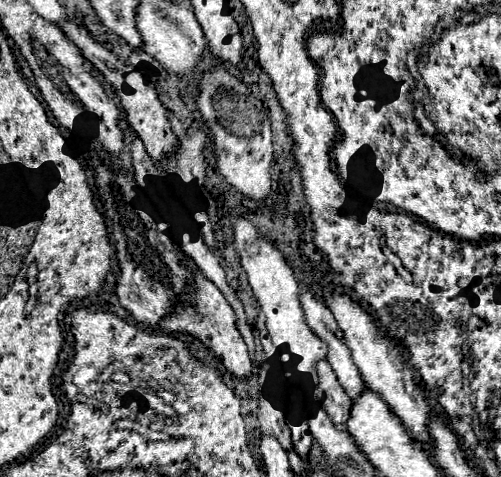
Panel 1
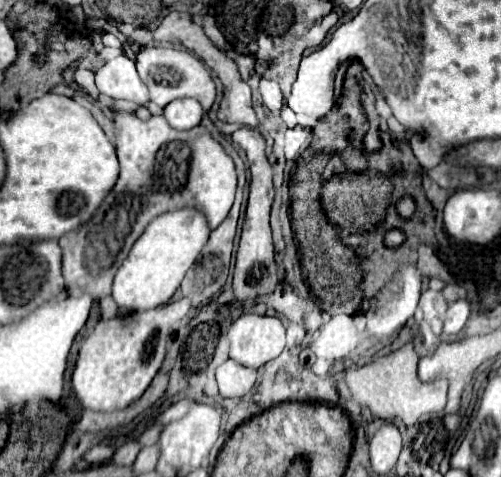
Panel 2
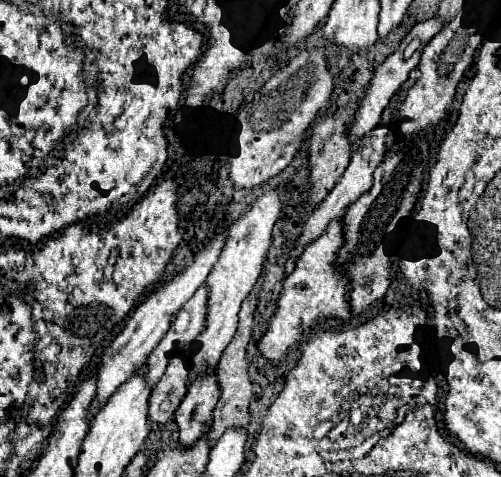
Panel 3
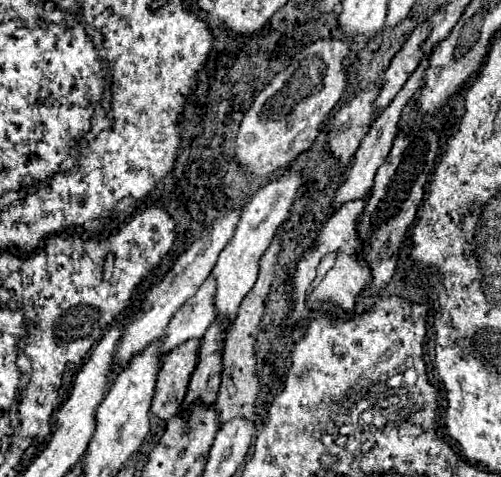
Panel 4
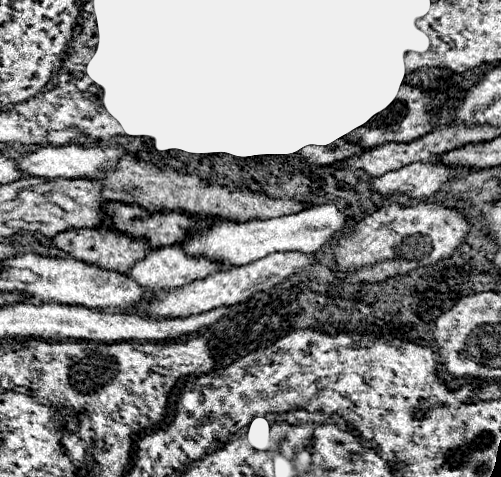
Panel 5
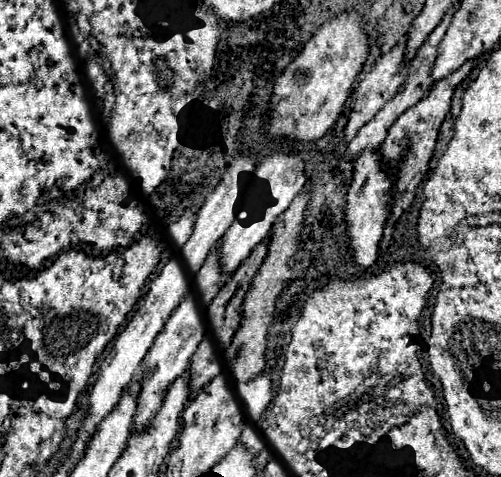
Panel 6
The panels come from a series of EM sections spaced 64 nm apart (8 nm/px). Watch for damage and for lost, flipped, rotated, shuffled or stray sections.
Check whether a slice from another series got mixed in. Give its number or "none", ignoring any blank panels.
2

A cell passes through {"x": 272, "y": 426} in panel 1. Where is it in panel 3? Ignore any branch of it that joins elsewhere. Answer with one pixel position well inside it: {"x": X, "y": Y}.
{"x": 236, "y": 387}

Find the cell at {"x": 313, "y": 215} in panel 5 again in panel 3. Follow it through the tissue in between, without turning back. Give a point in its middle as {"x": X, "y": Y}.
{"x": 239, "y": 266}

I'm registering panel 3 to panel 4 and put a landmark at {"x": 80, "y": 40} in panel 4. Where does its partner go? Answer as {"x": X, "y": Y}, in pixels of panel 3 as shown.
{"x": 77, "y": 43}

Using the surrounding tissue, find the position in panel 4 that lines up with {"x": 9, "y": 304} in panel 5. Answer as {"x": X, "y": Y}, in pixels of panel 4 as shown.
{"x": 93, "y": 431}

